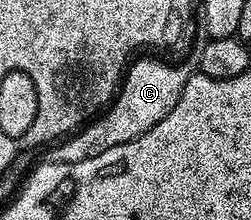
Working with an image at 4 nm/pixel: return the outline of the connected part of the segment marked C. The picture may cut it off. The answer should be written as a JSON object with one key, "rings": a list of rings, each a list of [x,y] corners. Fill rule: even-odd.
{"rings":[[[201,25],[196,27],[196,34],[191,54],[177,66],[155,60],[153,56],[141,56],[127,68],[115,98],[97,117],[86,123],[77,133],[52,145],[46,154],[46,161],[51,163],[80,163],[81,160],[92,159],[115,148],[119,144],[128,143],[138,135],[143,135],[151,127],[172,111],[184,90],[185,84],[199,67],[200,54],[208,43],[209,36]]]}

